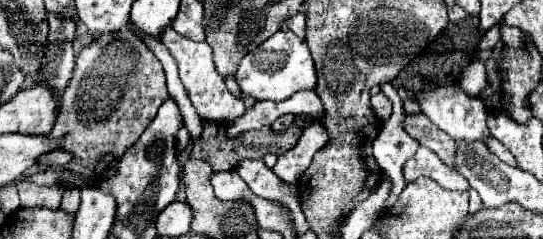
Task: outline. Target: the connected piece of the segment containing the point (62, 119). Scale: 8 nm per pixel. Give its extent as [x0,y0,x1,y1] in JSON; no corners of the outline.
[48,30,168,182]

